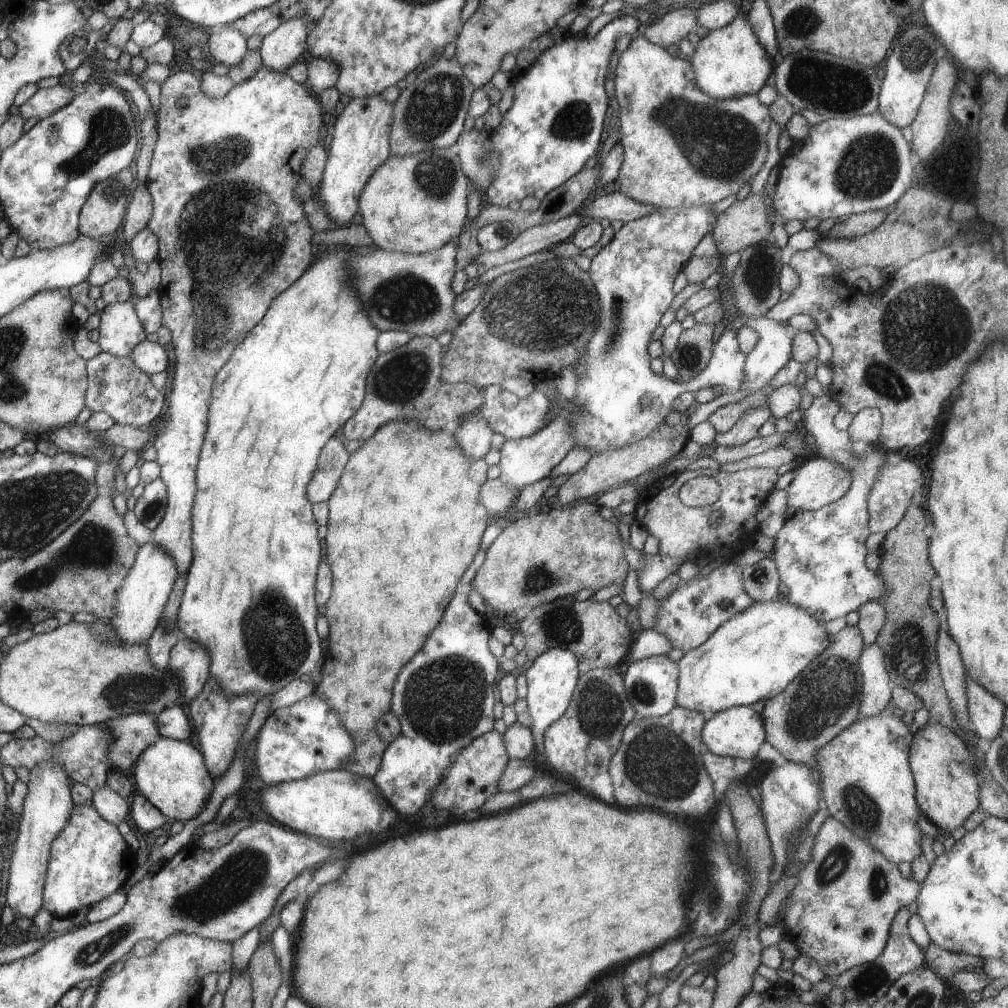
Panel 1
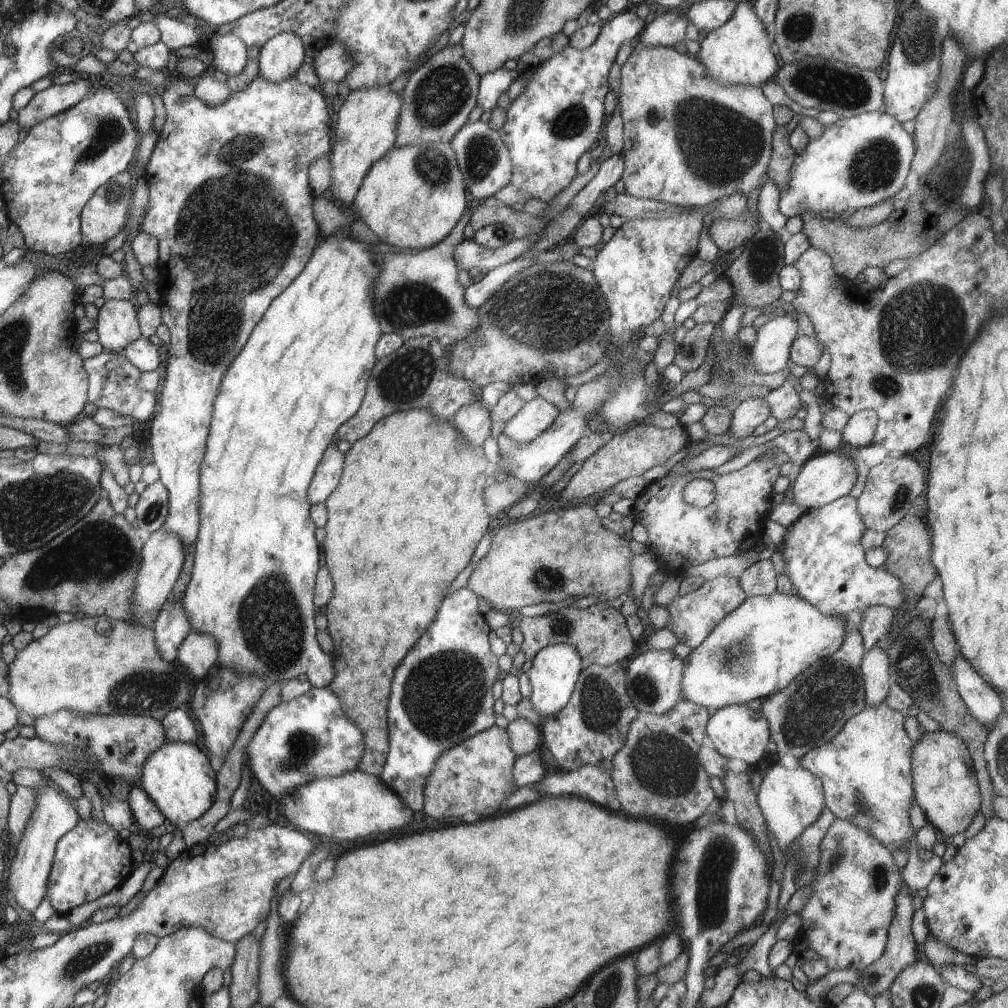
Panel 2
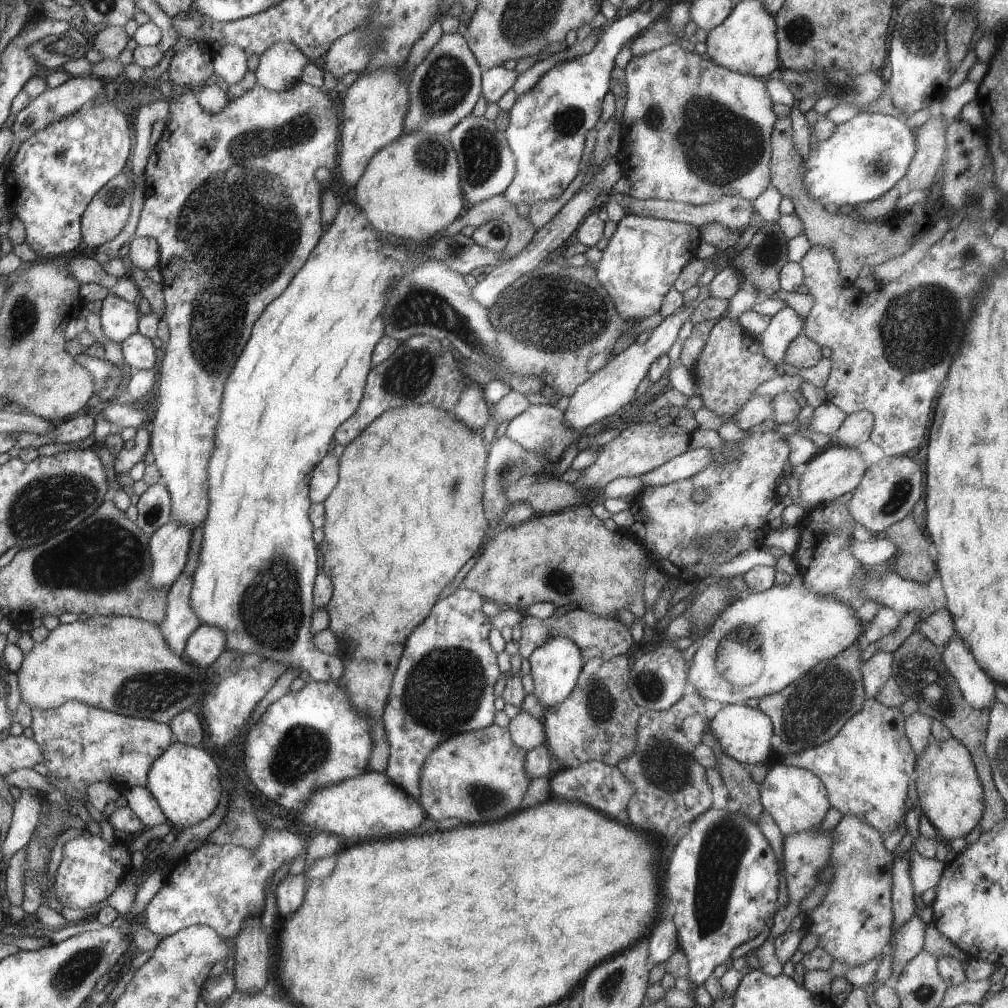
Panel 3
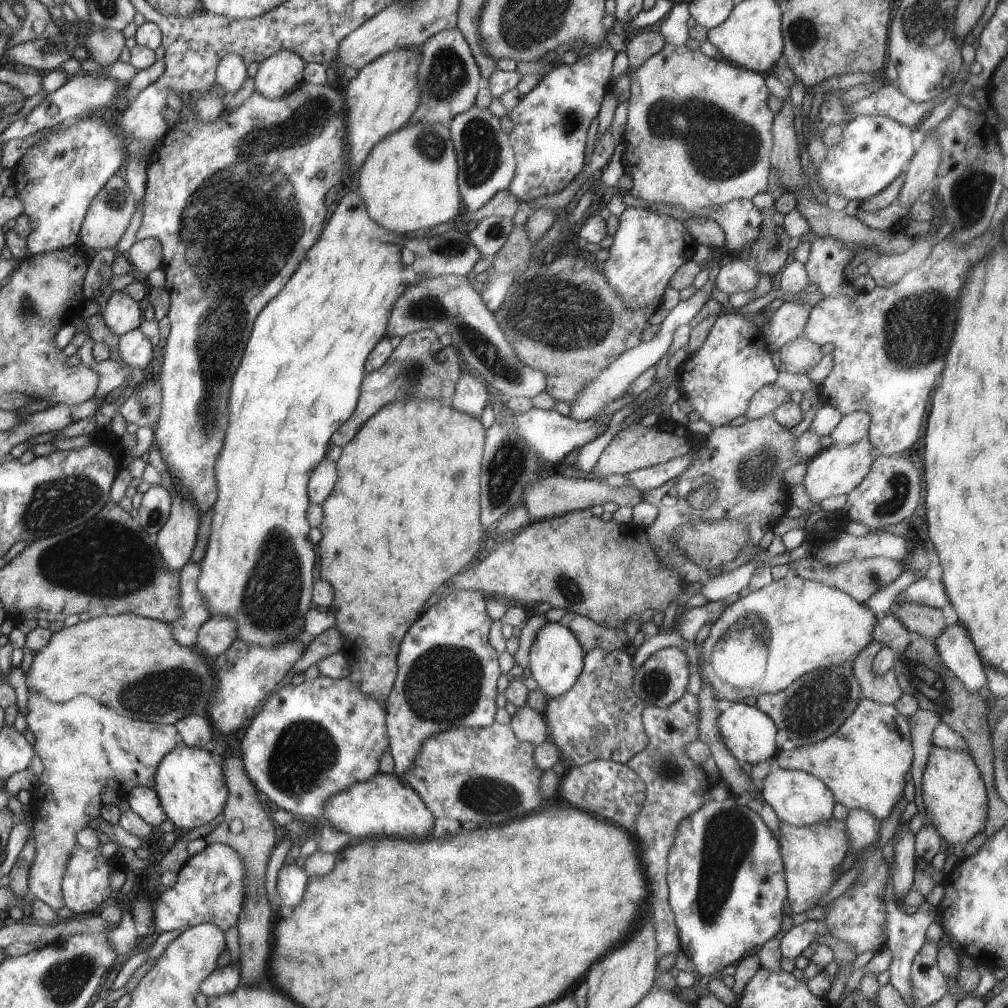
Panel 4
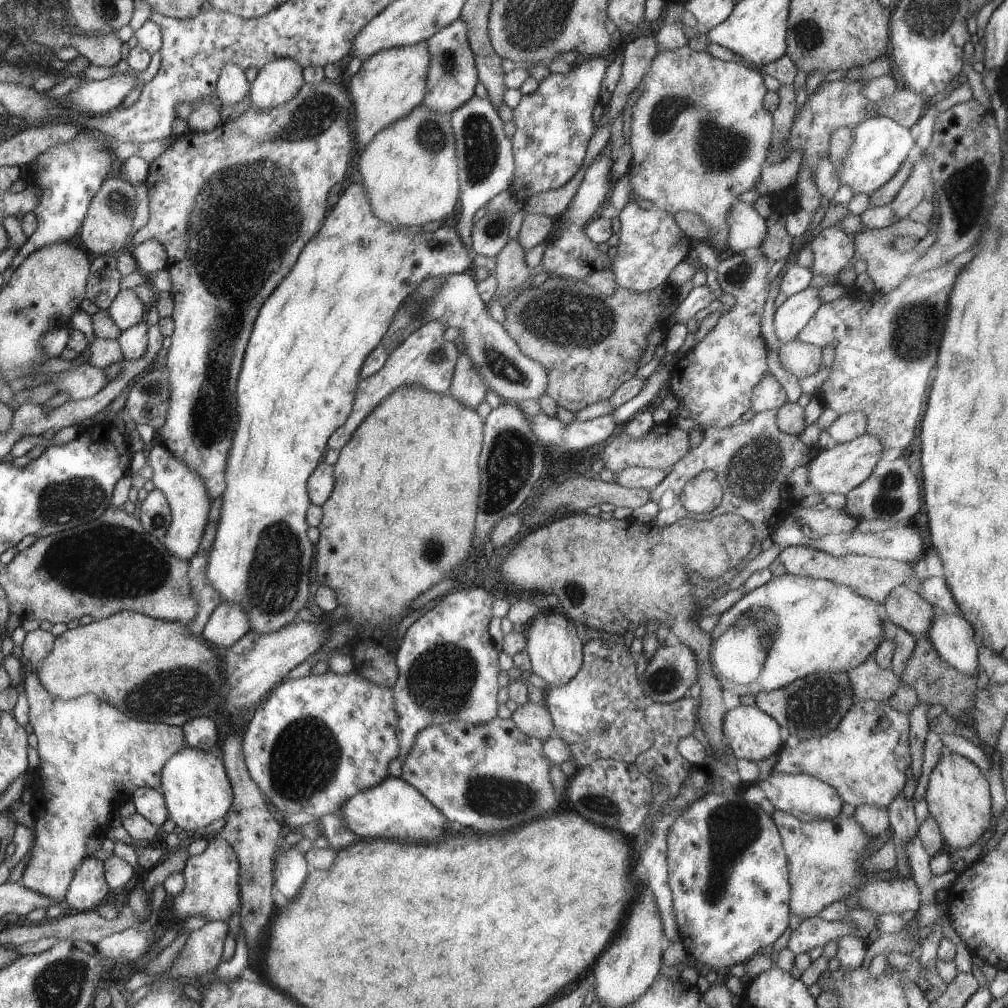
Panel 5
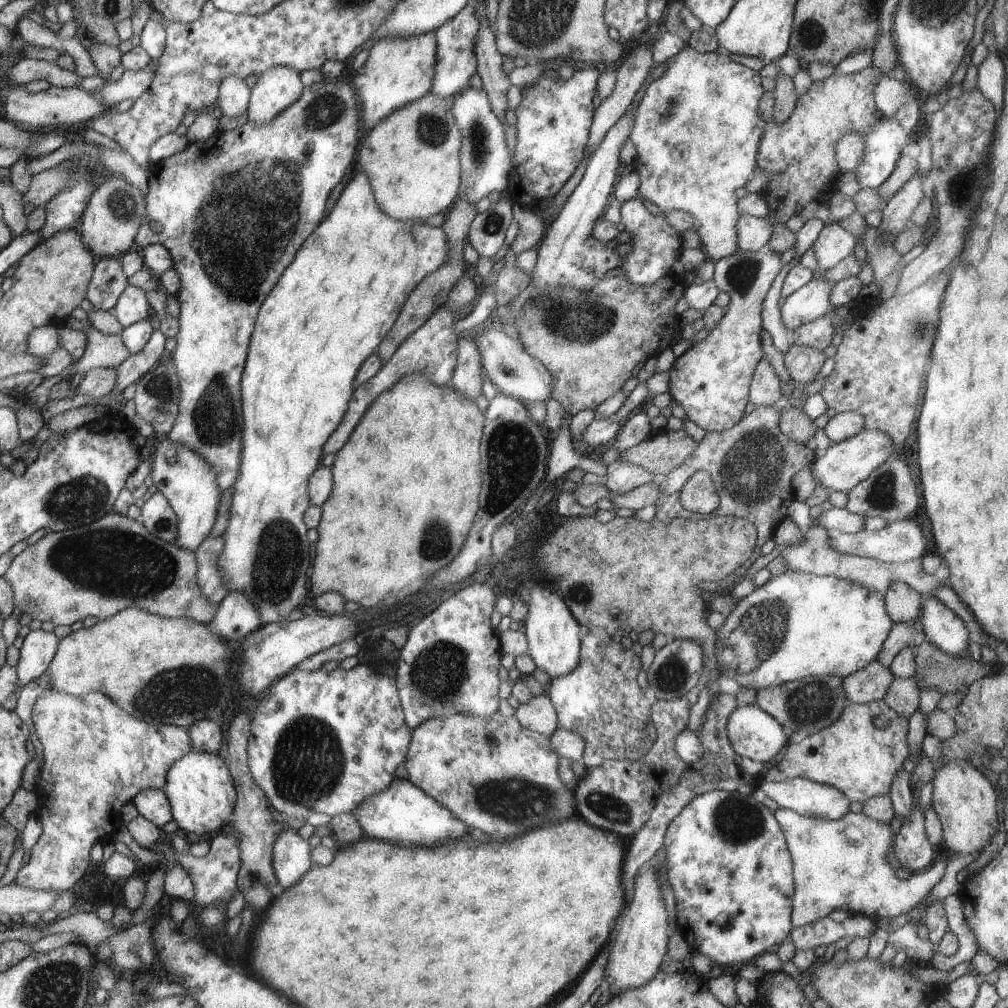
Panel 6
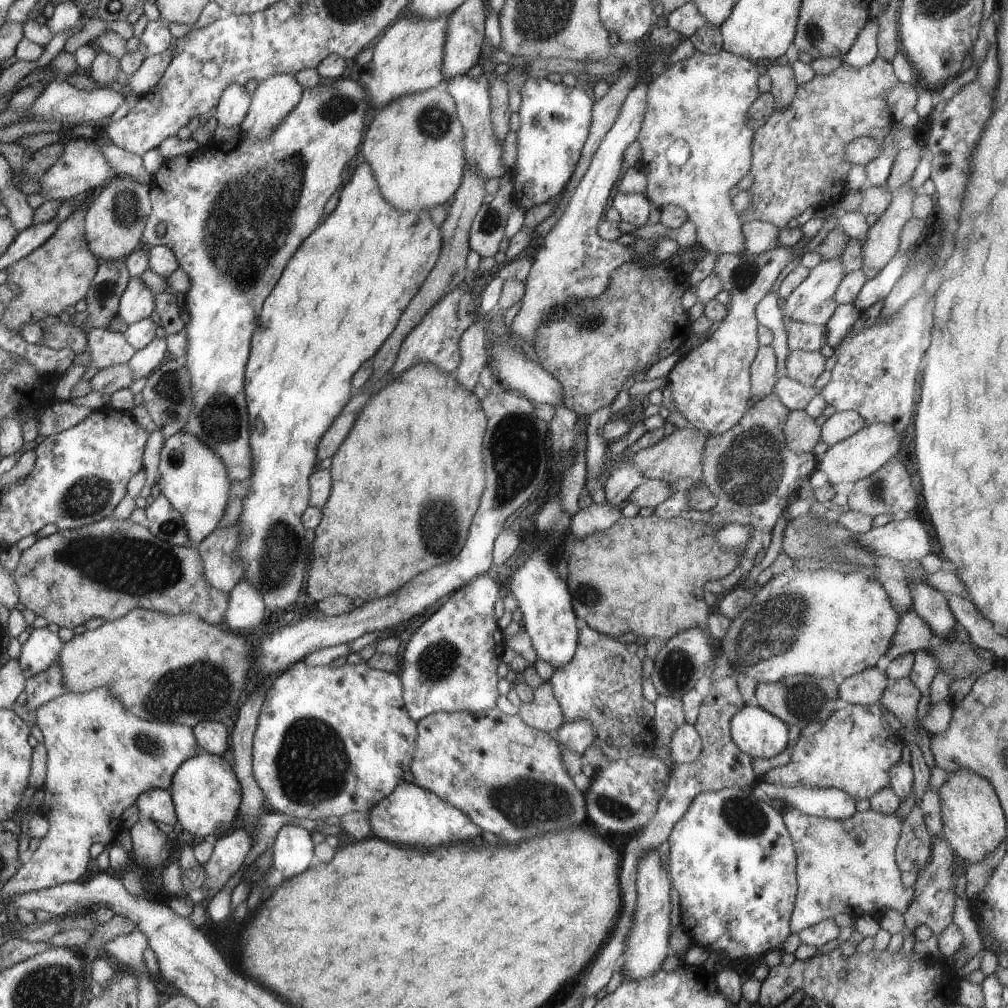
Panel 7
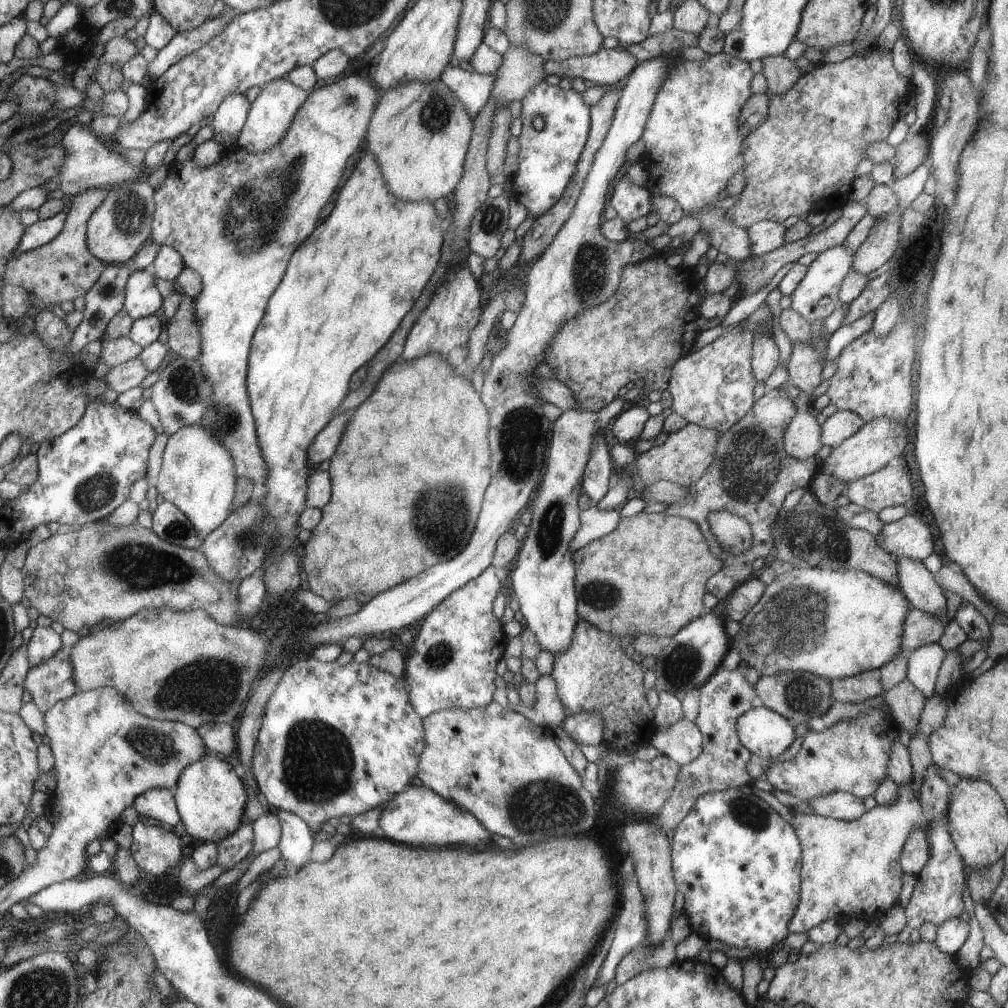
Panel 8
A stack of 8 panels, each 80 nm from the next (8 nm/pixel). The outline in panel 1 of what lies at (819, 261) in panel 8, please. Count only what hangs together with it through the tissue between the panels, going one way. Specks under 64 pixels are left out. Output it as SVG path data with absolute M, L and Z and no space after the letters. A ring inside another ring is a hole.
M766 317L750 319L746 324L760 334L760 340L758 340L756 348L746 355L744 378L742 378L744 382L742 382L742 388L740 388L740 390L749 389L752 393L762 389L767 390L768 384L774 376L788 364L791 359L792 338L794 338L797 330L788 323L768 320Z

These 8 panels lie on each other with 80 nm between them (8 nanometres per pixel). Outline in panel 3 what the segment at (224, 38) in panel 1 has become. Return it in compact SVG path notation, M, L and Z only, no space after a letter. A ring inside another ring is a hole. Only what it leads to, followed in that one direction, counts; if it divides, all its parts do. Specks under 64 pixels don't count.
M228 43L222 46L214 57L216 78L222 78L229 86L240 82L249 71L247 57L247 54L236 44Z

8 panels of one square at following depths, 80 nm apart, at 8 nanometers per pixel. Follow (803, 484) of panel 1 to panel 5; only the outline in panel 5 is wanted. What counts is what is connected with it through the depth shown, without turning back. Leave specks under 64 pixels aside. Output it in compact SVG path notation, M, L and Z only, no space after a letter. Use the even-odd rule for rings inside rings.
M866 432L847 443L834 444L819 453L807 464L809 484L814 492L822 496L828 493L846 494L862 484L872 474L877 462L882 459L882 450L886 449L880 439Z

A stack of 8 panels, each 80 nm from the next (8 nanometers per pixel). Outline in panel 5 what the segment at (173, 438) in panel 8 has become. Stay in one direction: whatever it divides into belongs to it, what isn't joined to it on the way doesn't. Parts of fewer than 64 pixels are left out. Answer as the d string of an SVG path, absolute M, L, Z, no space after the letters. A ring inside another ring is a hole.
M162 441L154 442L150 454L146 455L148 464L152 467L152 482L156 489L168 497L169 507L172 509L173 520L169 531L162 542L169 549L171 555L189 561L197 554L201 547L212 502L205 480L193 471L180 457L177 457Z

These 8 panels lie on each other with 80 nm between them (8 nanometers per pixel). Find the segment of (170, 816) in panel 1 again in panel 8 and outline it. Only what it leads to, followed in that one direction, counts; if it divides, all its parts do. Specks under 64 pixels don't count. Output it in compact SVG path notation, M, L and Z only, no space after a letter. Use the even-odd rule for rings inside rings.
M208 753L197 763L192 763L182 771L179 782L174 788L176 806L184 824L184 834L189 839L196 838L205 843L216 843L238 830L244 818L244 806L248 800L248 790L234 768L214 758Z

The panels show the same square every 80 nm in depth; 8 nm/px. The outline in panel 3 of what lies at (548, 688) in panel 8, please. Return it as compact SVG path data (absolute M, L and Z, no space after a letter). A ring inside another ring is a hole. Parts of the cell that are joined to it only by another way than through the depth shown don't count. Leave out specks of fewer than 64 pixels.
M524 709L510 719L508 728L512 733L512 739L526 751L540 747L548 739L544 721L538 720Z

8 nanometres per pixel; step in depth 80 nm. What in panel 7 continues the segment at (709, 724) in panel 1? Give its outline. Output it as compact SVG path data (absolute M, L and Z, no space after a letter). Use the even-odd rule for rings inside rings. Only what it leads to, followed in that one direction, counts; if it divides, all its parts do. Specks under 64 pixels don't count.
M746 706L731 720L732 740L751 758L772 758L788 746L789 726L760 706Z

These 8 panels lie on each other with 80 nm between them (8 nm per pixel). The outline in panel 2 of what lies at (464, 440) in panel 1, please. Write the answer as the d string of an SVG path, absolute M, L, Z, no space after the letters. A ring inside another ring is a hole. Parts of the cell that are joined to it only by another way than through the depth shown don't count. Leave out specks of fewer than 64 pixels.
M480 399L459 408L452 423L475 447L482 447L490 435L490 411Z

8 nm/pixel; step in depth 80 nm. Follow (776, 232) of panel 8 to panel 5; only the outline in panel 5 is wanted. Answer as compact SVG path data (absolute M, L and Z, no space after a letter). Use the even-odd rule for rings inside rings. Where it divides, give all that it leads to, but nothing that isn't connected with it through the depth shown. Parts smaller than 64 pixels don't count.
M736 202L727 215L729 242L734 253L760 248L767 235L766 219L748 202Z

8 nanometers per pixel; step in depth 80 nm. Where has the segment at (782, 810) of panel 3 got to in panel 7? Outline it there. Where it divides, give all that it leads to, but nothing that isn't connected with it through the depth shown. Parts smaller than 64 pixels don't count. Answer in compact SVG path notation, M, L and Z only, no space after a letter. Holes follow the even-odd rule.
M756 780L759 786L772 799L780 799L807 815L834 820L846 820L858 810L857 800L840 789L818 787L777 787L764 780Z

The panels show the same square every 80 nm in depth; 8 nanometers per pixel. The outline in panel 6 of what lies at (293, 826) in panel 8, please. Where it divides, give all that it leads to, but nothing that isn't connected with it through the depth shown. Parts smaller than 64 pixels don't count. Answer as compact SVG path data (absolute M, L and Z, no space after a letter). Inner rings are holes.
M282 828L273 846L277 890L292 886L312 868L311 850L310 842L298 830Z

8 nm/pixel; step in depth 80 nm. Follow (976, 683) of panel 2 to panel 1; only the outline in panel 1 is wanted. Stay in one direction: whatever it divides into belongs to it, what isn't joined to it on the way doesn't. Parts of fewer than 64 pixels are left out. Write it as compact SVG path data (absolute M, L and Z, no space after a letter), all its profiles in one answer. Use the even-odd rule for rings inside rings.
M966 675L966 694L968 694L968 713L972 728L983 741L996 740L1004 728L1005 706L996 696L978 686Z

